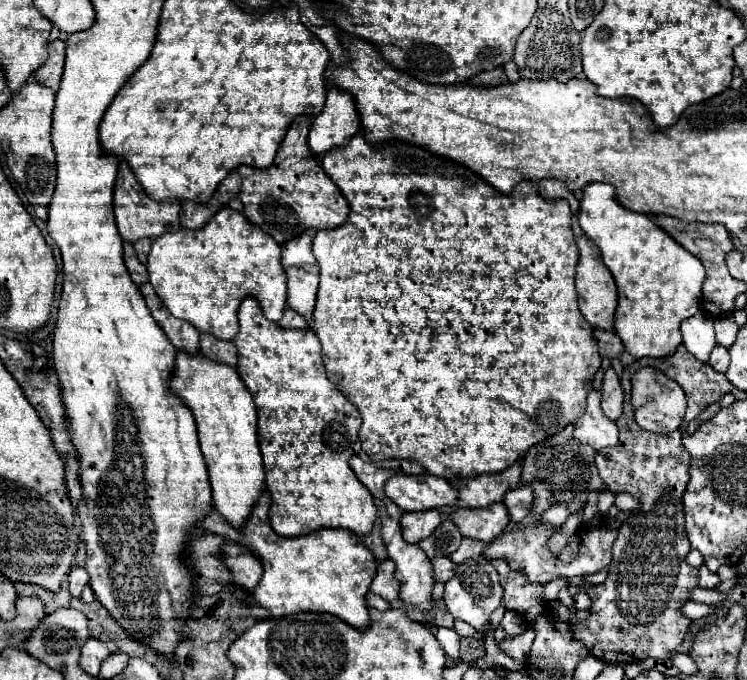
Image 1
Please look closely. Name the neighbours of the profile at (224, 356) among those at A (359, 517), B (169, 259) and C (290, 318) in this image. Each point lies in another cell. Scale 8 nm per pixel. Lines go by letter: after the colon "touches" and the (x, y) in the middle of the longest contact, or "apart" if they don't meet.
A: touches (237, 352)
B: touches (216, 336)
C: apart

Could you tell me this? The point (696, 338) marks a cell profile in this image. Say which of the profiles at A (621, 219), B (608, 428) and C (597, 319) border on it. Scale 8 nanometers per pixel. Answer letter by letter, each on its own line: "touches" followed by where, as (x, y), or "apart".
A: touches (682, 320)
B: apart
C: apart

